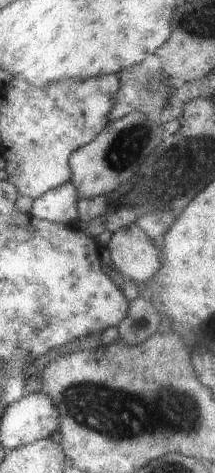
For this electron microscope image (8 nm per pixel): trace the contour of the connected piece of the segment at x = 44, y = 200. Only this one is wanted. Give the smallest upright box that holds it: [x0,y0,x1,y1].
[29,181,78,227]

